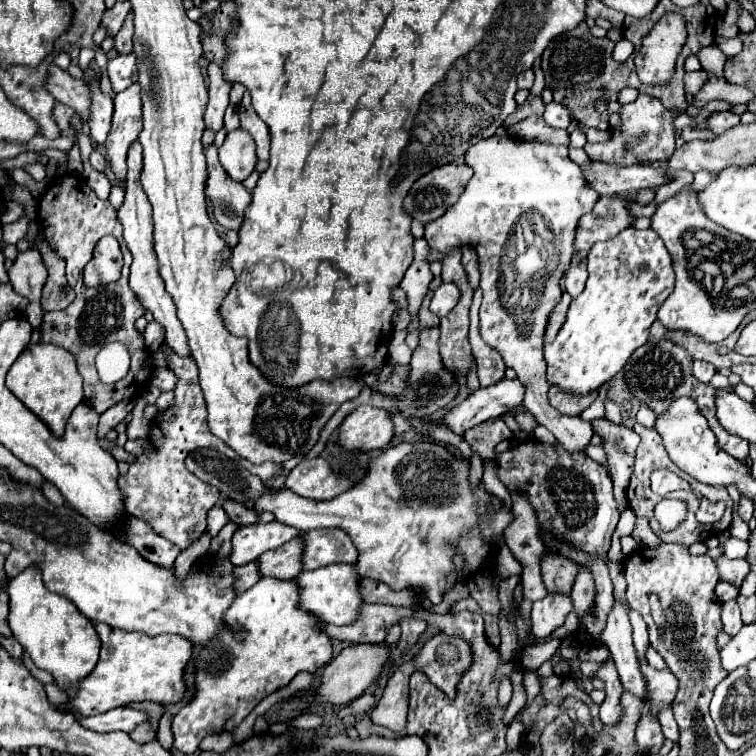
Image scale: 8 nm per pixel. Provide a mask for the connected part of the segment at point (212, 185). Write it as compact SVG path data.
M212 143L208 149L204 149L204 155L206 155L206 161L208 161L208 181L206 181L206 195L208 199L212 201L214 209L214 219L224 227L224 229L234 229L238 231L240 223L242 223L242 217L244 217L244 209L250 205L250 193L244 189L242 183L236 183L232 181L226 173L224 173L224 167L220 165L218 161L218 147Z

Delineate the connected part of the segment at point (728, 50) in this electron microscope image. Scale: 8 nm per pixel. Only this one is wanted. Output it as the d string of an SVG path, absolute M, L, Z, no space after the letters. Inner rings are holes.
M739 35L732 39L715 36L715 42L716 40L718 48L727 56L727 58L736 56L743 48L743 43L739 38Z

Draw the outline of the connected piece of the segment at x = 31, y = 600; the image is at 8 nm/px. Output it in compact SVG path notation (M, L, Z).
M32 565L10 579L6 591L9 595L8 625L14 633L14 639L32 657L34 665L52 673L54 683L62 691L88 677L96 667L100 651L100 637L94 629L94 623L84 617L72 605L72 601L46 589L38 565Z

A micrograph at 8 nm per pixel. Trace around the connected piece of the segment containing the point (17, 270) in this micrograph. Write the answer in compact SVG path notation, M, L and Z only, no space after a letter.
M30 249L18 255L14 265L8 269L10 283L18 295L24 295L30 303L24 311L24 317L32 327L40 327L44 309L41 305L42 289L48 277L48 269L40 257L38 249Z

